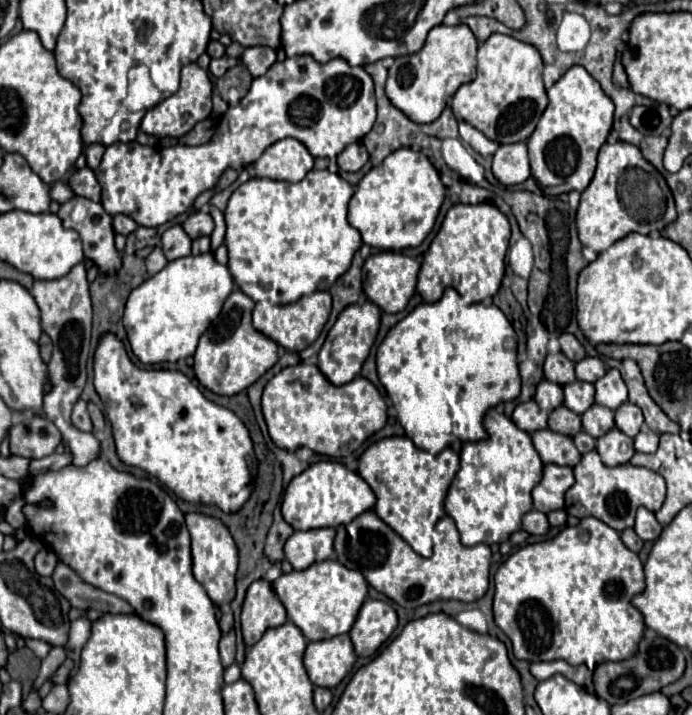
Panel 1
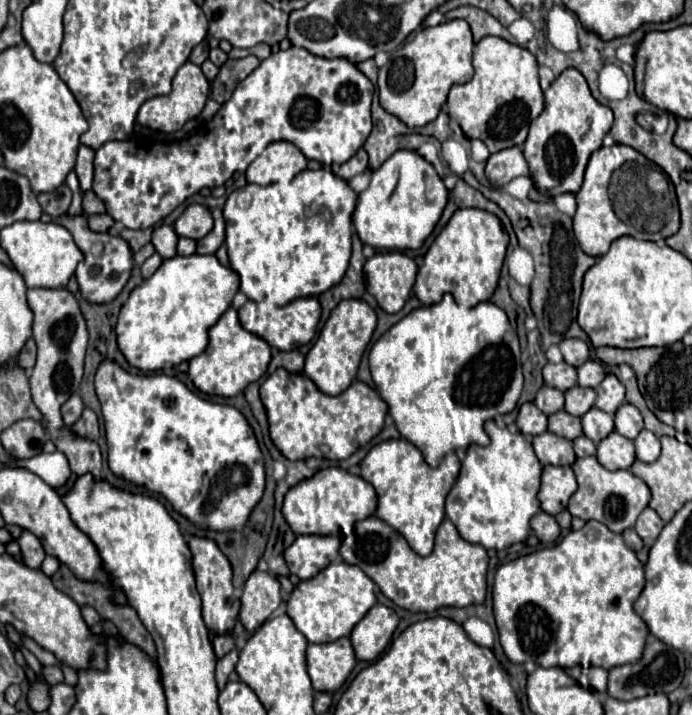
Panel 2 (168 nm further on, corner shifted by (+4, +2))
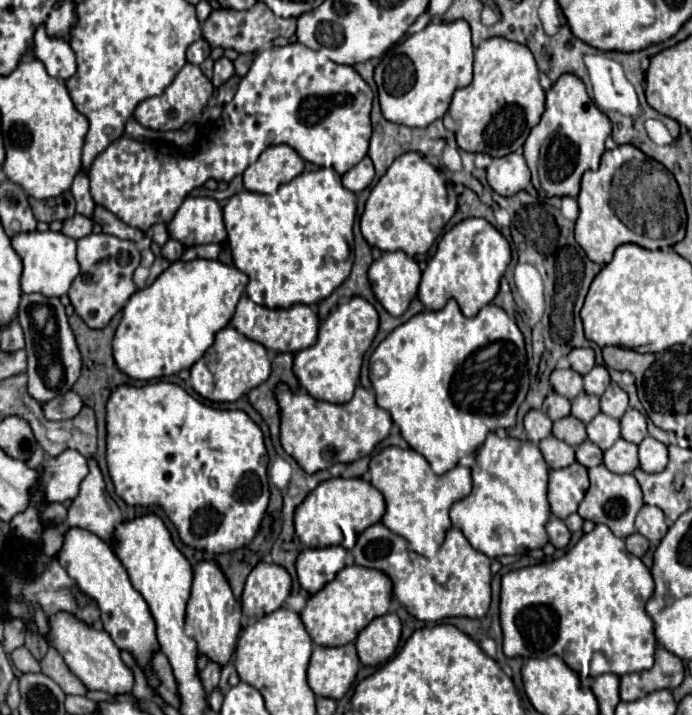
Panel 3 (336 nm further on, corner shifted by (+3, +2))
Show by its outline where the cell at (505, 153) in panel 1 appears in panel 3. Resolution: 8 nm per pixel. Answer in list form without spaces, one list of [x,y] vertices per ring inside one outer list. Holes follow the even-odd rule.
[[[512,152],[504,158],[494,158],[488,166],[488,184],[500,196],[512,196],[530,184],[530,170],[522,154]]]

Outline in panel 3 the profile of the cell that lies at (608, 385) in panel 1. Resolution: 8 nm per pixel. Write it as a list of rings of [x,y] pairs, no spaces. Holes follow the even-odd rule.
[[[610,382],[606,392],[600,396],[600,408],[612,418],[622,418],[628,410],[628,394],[616,382]]]

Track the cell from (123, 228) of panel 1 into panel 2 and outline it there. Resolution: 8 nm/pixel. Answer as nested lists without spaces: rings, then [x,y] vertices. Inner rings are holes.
[[[95,214],[87,216],[87,224],[93,232],[107,232],[113,226],[113,218],[109,214]]]

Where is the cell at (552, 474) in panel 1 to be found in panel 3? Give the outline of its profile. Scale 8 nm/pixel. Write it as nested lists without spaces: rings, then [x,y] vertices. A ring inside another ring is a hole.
[[[574,462],[560,470],[550,470],[548,480],[548,502],[550,512],[556,518],[568,518],[572,512],[576,512],[580,500],[584,498],[588,490],[588,472],[582,468],[582,464]]]

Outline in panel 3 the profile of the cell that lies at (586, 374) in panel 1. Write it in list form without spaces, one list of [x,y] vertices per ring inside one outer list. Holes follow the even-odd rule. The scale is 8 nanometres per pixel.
[[[594,366],[586,376],[584,376],[584,392],[600,396],[606,386],[610,384],[610,374],[604,366]]]

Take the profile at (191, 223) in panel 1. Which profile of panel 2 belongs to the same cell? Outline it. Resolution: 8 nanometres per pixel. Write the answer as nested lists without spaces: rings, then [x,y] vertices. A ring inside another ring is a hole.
[[[189,204],[185,208],[185,212],[177,218],[173,228],[175,228],[177,236],[191,238],[191,240],[201,240],[213,228],[211,210],[207,206],[201,206],[201,204]]]

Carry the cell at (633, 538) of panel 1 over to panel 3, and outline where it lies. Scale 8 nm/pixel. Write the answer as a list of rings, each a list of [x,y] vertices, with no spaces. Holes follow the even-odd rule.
[[[634,532],[634,534],[630,534],[628,538],[626,538],[626,548],[628,548],[628,552],[632,552],[634,556],[638,556],[638,558],[642,558],[644,556],[644,552],[648,550],[648,540],[644,538],[644,536],[640,536],[638,532]]]

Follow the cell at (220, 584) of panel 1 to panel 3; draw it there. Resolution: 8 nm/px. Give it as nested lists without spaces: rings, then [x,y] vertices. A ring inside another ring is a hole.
[[[202,560],[194,566],[194,582],[192,582],[192,596],[188,600],[186,610],[186,634],[196,638],[198,652],[206,654],[210,660],[224,666],[234,652],[238,634],[242,630],[240,624],[242,608],[240,602],[234,598],[232,588],[214,560]]]

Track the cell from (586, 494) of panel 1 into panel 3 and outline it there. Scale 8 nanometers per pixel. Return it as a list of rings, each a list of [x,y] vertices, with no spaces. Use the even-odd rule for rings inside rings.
[[[604,464],[588,468],[588,476],[590,476],[590,488],[578,506],[578,514],[584,520],[592,520],[594,524],[606,524],[620,538],[634,534],[636,532],[634,518],[638,510],[644,506],[638,480],[632,474],[614,474]]]

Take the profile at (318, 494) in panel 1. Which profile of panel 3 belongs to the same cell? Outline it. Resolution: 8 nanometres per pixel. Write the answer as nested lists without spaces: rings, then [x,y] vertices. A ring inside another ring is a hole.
[[[330,478],[320,482],[296,508],[294,526],[300,542],[306,548],[342,544],[346,550],[350,550],[364,528],[380,522],[384,510],[384,498],[370,482],[362,478]]]

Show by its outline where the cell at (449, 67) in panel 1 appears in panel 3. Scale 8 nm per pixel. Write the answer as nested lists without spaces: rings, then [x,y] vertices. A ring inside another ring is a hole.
[[[466,20],[428,24],[388,50],[374,72],[378,100],[386,120],[410,128],[426,128],[442,118],[454,90],[472,82],[472,52],[474,46]]]

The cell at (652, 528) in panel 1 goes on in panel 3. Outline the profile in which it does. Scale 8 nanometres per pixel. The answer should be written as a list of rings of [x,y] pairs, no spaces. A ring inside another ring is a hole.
[[[644,506],[636,516],[636,530],[648,538],[652,544],[658,544],[668,530],[668,522],[664,512],[658,506]]]

